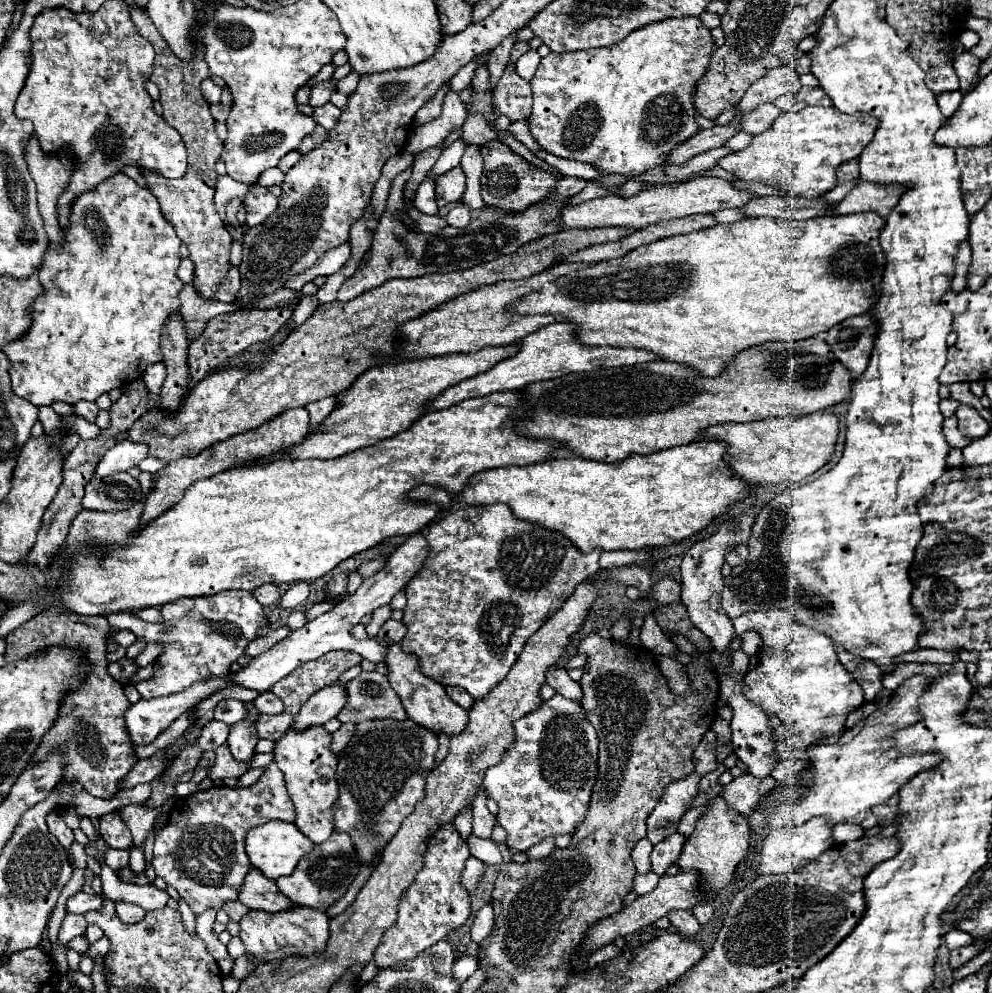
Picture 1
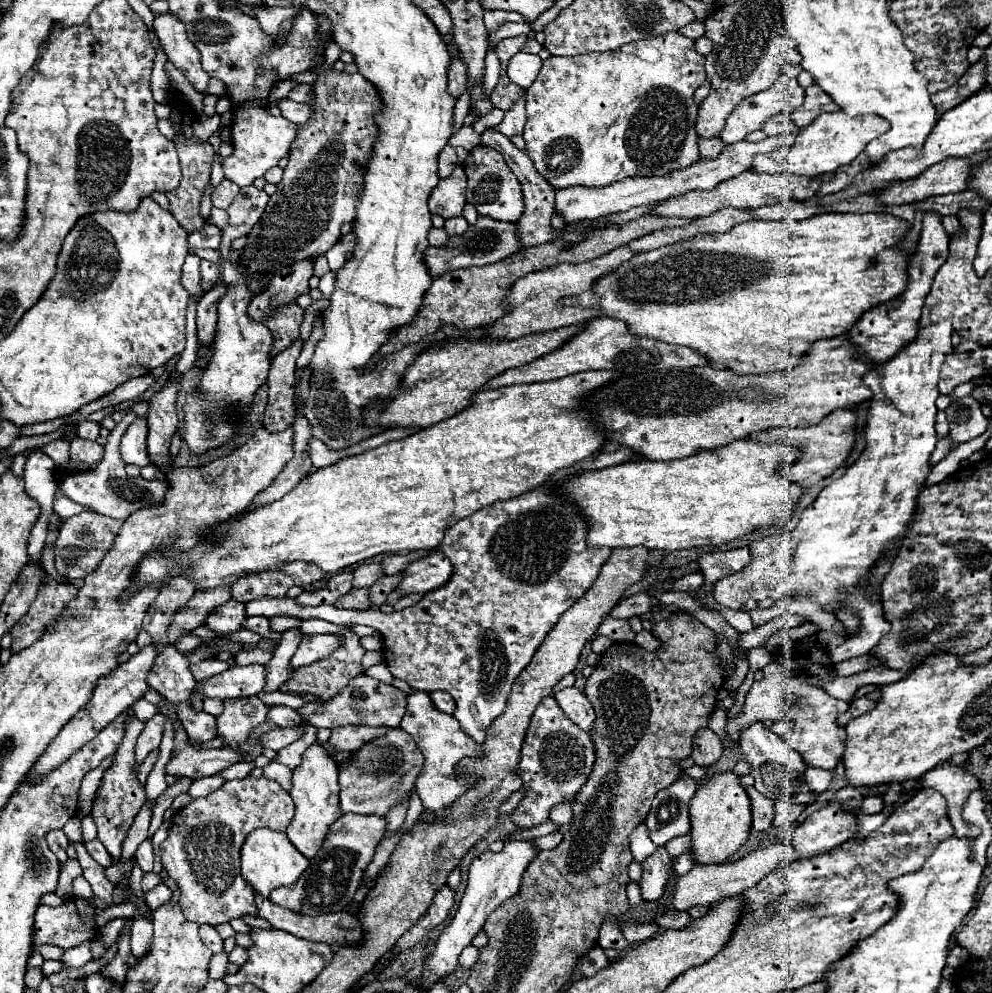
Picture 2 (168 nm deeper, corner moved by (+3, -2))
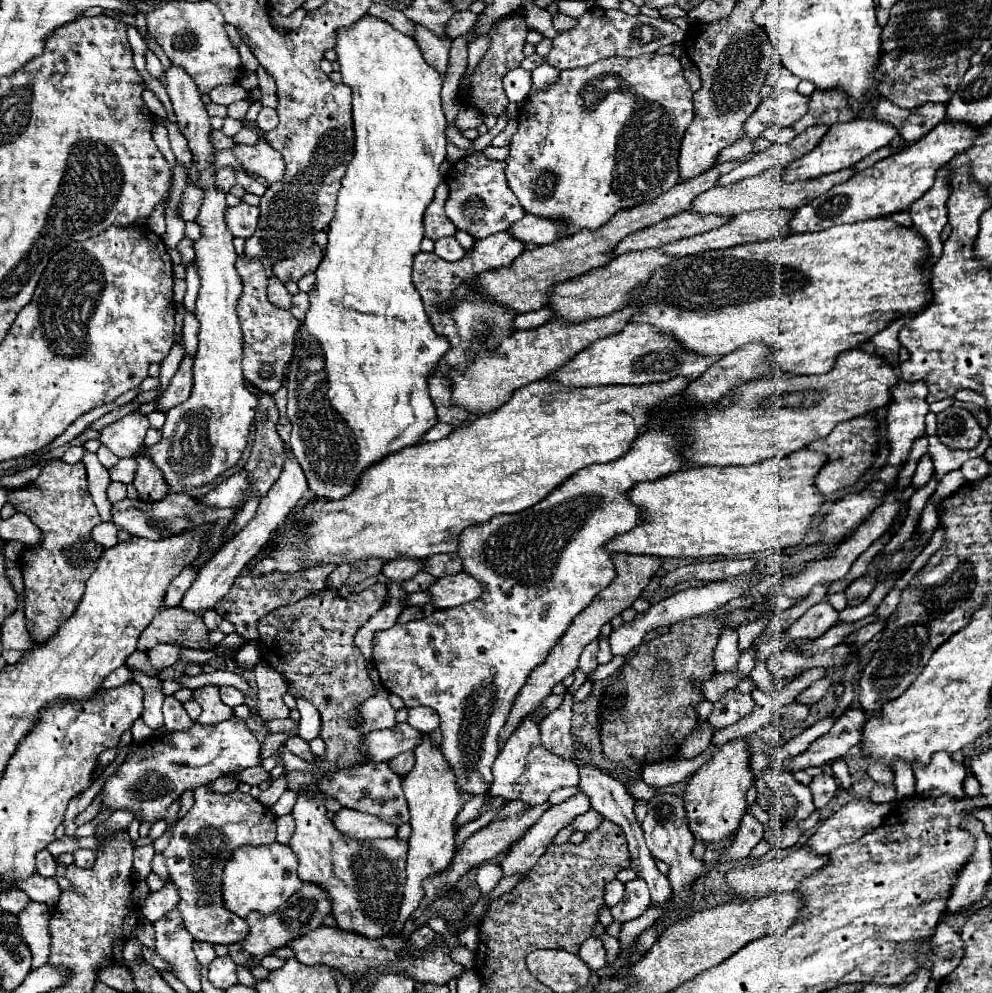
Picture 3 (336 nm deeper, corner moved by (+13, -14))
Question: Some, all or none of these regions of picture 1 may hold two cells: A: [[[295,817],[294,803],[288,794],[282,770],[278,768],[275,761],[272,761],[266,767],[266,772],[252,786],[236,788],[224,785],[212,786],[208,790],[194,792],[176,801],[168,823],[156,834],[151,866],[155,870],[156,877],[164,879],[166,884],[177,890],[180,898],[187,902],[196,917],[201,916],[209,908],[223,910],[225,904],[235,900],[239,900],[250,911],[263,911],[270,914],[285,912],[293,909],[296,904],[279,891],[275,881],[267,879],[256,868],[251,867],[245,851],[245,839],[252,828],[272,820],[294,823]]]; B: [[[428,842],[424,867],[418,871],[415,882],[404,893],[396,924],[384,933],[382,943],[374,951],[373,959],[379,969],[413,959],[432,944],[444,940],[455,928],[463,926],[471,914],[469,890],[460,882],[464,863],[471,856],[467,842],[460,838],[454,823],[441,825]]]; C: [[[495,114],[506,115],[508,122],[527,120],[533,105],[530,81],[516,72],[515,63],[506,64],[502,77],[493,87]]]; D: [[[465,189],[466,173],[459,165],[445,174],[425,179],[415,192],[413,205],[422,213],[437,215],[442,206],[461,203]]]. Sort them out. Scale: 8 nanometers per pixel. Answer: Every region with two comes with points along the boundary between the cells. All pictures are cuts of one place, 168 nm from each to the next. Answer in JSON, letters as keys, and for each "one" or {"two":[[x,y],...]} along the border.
{"A":{"two":[[251,867],[243,879],[238,899]]},"B":"one","C":"one","D":{"two":[[437,177],[434,183],[434,201],[439,207]]}}

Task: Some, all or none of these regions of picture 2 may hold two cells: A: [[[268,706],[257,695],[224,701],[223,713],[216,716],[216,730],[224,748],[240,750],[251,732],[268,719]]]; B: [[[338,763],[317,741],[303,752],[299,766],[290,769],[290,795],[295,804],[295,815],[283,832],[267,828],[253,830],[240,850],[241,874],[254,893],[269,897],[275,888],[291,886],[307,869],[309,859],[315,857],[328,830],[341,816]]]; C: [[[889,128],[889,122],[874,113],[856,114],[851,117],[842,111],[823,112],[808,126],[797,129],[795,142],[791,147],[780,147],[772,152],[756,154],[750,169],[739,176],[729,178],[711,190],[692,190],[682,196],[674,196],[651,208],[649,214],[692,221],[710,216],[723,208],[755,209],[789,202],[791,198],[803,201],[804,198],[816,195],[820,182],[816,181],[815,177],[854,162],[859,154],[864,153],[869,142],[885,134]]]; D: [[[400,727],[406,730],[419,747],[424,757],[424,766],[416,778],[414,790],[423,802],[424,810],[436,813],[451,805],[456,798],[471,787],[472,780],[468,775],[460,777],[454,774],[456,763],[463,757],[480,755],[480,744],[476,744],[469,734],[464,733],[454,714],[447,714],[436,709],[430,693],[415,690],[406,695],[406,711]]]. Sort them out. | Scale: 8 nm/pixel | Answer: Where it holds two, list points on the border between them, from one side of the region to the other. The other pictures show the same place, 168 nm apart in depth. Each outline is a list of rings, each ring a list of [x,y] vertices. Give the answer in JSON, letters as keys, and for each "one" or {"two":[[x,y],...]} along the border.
{"A":"one","B":{"two":[[286,833],[286,837],[290,842],[308,859]]},"C":{"two":[[750,169],[758,172],[787,171],[796,175],[806,175],[814,178]]},"D":"one"}

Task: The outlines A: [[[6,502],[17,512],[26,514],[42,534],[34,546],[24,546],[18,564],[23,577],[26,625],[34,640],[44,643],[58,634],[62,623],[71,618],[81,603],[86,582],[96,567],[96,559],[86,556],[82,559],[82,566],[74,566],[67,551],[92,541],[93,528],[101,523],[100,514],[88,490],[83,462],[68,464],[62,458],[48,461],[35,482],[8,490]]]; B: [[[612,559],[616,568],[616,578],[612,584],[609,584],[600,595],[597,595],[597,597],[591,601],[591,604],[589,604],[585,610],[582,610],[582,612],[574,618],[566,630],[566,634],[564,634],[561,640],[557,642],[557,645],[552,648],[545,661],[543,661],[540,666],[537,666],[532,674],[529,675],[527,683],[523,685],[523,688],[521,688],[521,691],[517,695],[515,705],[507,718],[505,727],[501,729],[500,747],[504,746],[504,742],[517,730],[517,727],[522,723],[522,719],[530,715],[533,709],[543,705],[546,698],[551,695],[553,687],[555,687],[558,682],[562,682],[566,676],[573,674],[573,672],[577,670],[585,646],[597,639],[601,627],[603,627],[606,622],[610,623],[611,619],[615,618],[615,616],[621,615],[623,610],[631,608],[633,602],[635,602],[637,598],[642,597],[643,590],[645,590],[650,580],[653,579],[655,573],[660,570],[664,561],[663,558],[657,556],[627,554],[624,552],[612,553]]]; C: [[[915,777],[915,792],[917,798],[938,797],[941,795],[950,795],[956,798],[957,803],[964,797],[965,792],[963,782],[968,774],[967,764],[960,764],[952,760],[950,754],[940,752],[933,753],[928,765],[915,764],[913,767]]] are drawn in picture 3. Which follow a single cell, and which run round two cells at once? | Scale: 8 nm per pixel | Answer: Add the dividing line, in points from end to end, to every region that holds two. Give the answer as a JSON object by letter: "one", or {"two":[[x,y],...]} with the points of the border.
{"A":"one","B":"one","C":"one"}

